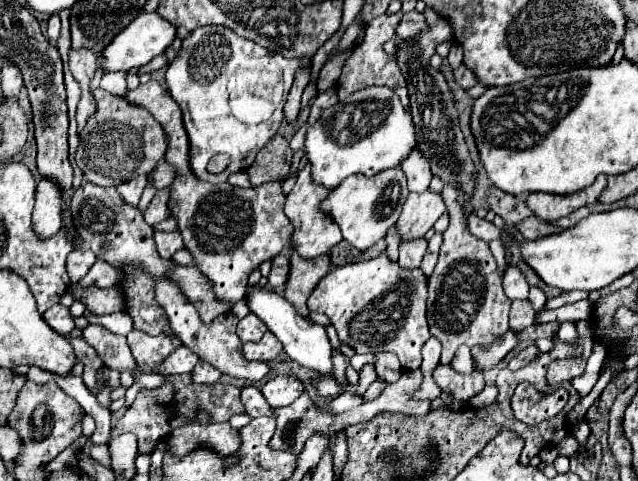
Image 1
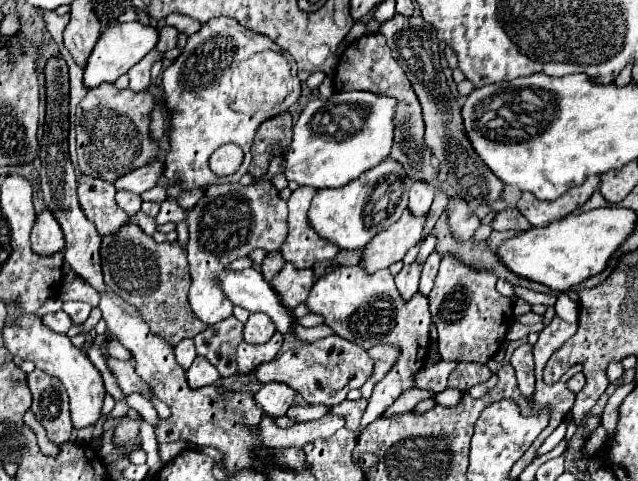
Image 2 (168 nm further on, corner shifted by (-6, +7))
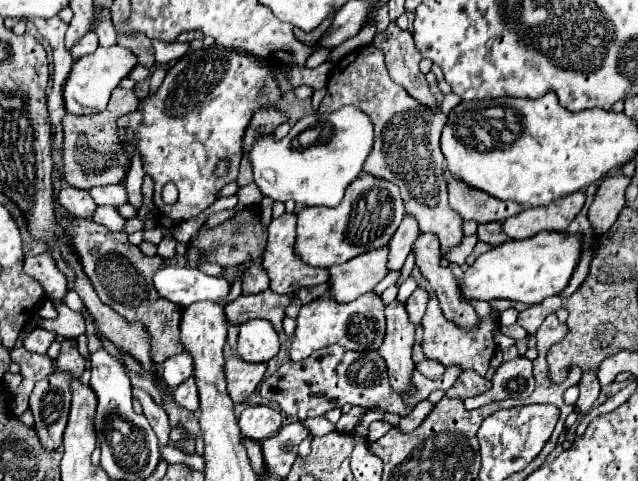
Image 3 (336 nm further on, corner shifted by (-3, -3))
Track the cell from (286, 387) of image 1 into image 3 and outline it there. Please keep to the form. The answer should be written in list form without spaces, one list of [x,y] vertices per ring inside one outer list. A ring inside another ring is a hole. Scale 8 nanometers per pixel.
[[[248,406],[238,420],[242,436],[252,440],[266,440],[282,428],[282,414],[272,406]]]

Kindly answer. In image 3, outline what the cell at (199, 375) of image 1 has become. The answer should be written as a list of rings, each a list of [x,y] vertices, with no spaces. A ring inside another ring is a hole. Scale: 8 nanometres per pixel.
[[[192,376],[174,390],[174,400],[178,406],[182,406],[190,412],[198,410],[200,400],[198,400],[198,392],[196,392],[196,380],[192,380]]]

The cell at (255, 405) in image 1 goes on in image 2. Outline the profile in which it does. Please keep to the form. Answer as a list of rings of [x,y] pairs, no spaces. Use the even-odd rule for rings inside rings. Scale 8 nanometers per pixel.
[[[307,404],[307,406],[295,406],[295,408],[291,408],[287,412],[287,416],[297,418],[297,420],[317,420],[325,412],[327,412],[327,406],[311,406],[311,404]]]

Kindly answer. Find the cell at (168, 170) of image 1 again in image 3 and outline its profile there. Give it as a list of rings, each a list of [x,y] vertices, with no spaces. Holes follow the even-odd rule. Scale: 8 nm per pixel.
[[[112,184],[112,186],[98,186],[98,188],[90,188],[90,194],[94,198],[96,204],[104,206],[122,206],[128,202],[128,190],[126,184]]]

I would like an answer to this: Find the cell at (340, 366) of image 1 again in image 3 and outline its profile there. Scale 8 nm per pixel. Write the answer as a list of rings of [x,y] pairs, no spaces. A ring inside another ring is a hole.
[[[270,288],[260,292],[260,294],[240,294],[232,304],[228,304],[226,318],[230,324],[242,324],[252,318],[264,318],[272,322],[276,332],[282,332],[282,320],[286,316],[286,306],[296,298],[292,296],[280,296],[272,292]]]

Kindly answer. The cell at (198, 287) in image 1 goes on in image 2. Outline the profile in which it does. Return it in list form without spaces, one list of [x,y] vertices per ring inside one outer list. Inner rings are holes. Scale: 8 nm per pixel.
[[[129,220],[115,234],[103,236],[99,254],[107,288],[141,310],[151,330],[165,338],[171,346],[177,346],[177,342],[183,338],[195,338],[207,328],[207,324],[201,324],[187,306],[191,278],[187,278],[189,270],[185,250],[177,242],[157,244],[133,220]]]

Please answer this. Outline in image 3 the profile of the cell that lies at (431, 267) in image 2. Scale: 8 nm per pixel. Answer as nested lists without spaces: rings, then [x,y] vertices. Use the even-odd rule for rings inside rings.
[[[416,288],[414,294],[408,298],[408,302],[406,302],[406,310],[408,310],[410,320],[412,320],[414,324],[420,324],[424,312],[426,312],[426,304],[428,304],[428,300],[430,300],[430,294],[428,294],[428,290],[424,290],[424,288]]]

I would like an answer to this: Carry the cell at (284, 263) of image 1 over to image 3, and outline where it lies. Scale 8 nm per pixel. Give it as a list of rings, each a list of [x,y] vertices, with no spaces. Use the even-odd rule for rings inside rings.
[[[262,264],[248,266],[248,270],[242,276],[242,290],[248,294],[258,294],[258,292],[264,292],[266,288],[270,288],[270,284],[268,284],[268,274],[264,272],[264,266]]]

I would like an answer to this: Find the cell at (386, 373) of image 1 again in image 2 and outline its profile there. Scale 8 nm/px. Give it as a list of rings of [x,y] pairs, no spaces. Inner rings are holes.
[[[445,360],[439,364],[425,363],[421,372],[417,374],[417,387],[431,392],[443,392],[447,388],[447,376],[455,366],[455,362]]]

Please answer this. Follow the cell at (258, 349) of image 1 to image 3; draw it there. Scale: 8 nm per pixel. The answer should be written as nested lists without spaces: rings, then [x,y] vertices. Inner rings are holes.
[[[230,356],[226,360],[224,372],[228,382],[228,394],[234,404],[244,402],[254,392],[254,388],[260,384],[260,380],[266,374],[266,366],[268,364],[248,364],[238,356]]]

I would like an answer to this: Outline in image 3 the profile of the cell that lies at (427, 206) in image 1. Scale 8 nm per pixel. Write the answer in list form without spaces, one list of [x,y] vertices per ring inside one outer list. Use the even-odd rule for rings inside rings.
[[[388,246],[376,252],[364,252],[346,264],[330,268],[332,296],[338,302],[352,302],[358,296],[372,292],[374,286],[388,274]]]

